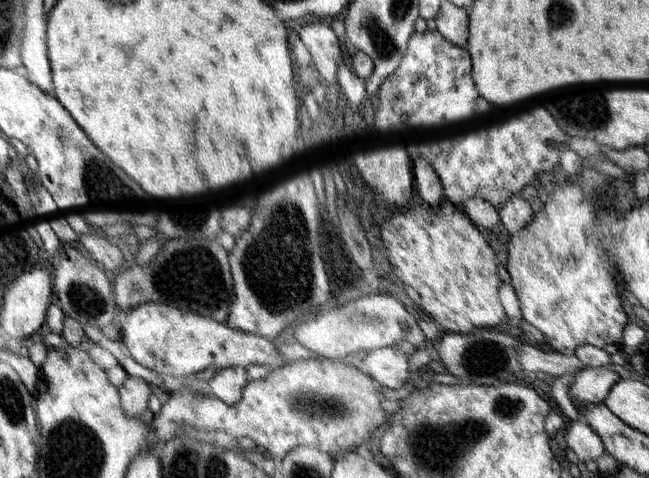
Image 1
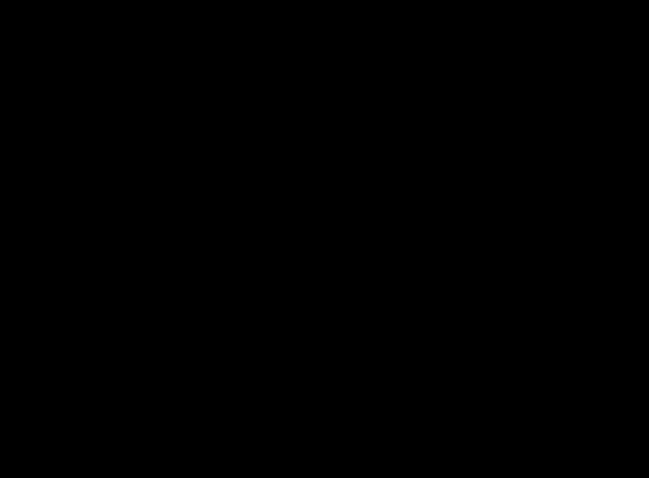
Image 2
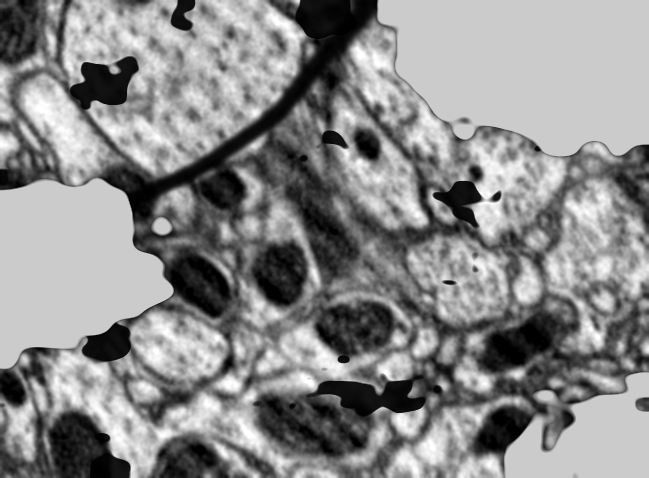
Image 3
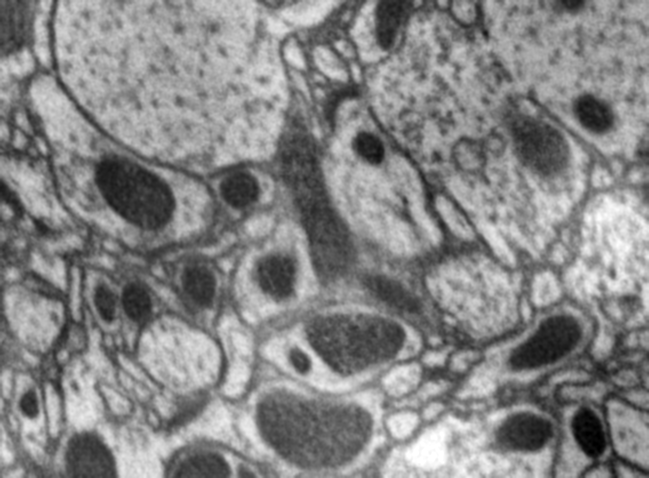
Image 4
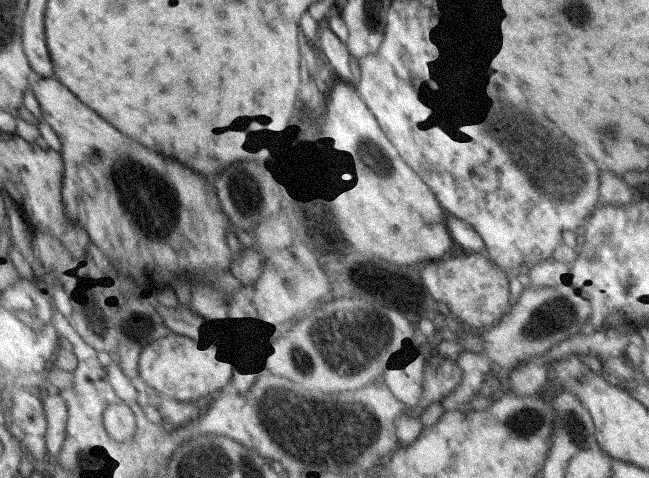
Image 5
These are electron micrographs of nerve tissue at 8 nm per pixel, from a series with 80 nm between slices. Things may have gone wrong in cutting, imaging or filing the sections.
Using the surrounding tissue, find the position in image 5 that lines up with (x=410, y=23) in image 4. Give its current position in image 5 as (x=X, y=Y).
(x=392, y=10)

